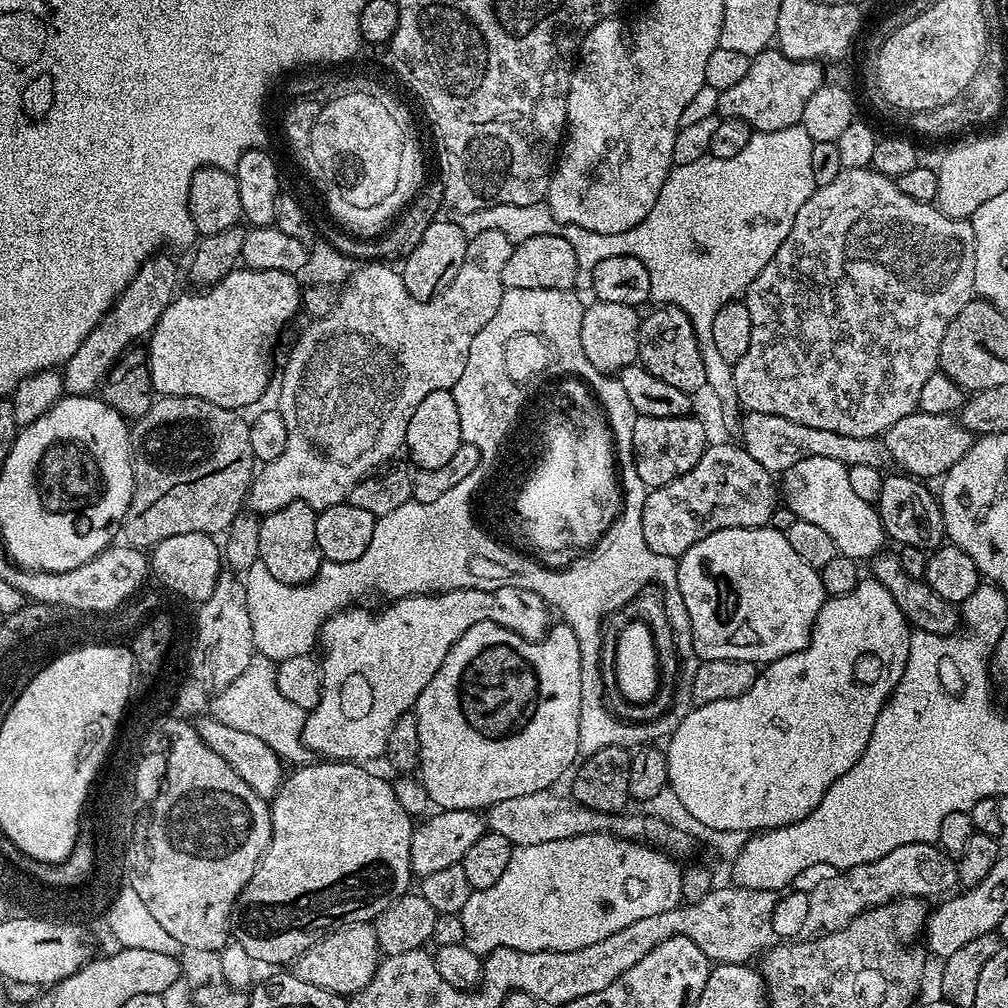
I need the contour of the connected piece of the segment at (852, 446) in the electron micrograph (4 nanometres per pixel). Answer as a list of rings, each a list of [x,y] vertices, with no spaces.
[[[745,411],[743,413],[738,434],[742,439],[742,446],[750,454],[750,458],[755,458],[757,462],[762,462],[766,470],[773,474],[782,474],[794,462],[798,462],[807,456],[825,456],[834,458],[834,462],[843,464],[861,464],[862,466],[874,466],[878,469],[885,467],[889,463],[890,457],[885,450],[883,443],[876,438],[850,438],[850,434],[834,434],[834,430],[814,430],[814,426],[802,426],[802,422],[790,422],[790,418],[782,418],[778,414],[762,414],[761,412]]]

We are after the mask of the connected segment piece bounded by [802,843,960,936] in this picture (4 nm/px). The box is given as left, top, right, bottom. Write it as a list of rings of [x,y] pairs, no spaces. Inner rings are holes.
[[[907,843],[873,862],[832,870],[826,874],[828,875],[818,879],[810,890],[802,924],[803,935],[836,932],[868,908],[876,908],[902,897],[924,900],[928,896],[945,895],[952,890],[950,888],[957,887],[960,869],[957,861],[936,844]]]

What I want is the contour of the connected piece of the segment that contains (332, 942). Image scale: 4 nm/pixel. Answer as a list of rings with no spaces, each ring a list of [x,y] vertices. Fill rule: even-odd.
[[[354,922],[327,932],[321,940],[316,940],[301,956],[292,961],[291,975],[318,986],[318,990],[333,992],[336,996],[351,998],[374,978],[376,967],[380,965],[382,953],[376,941],[376,930],[371,923]]]

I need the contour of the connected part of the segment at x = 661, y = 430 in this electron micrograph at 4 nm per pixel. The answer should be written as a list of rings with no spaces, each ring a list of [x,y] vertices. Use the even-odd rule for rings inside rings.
[[[692,414],[678,418],[636,417],[632,439],[632,459],[636,462],[634,476],[641,479],[647,489],[666,486],[698,466],[698,458],[702,458],[710,437],[703,422],[694,417]]]

